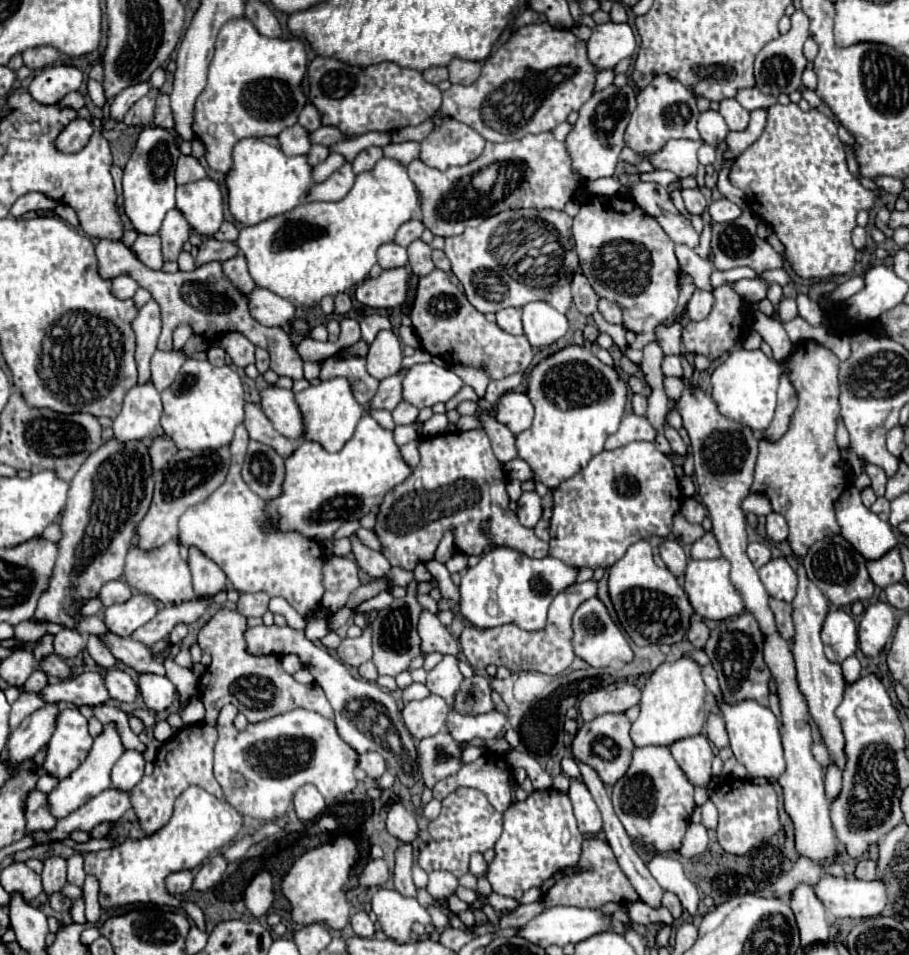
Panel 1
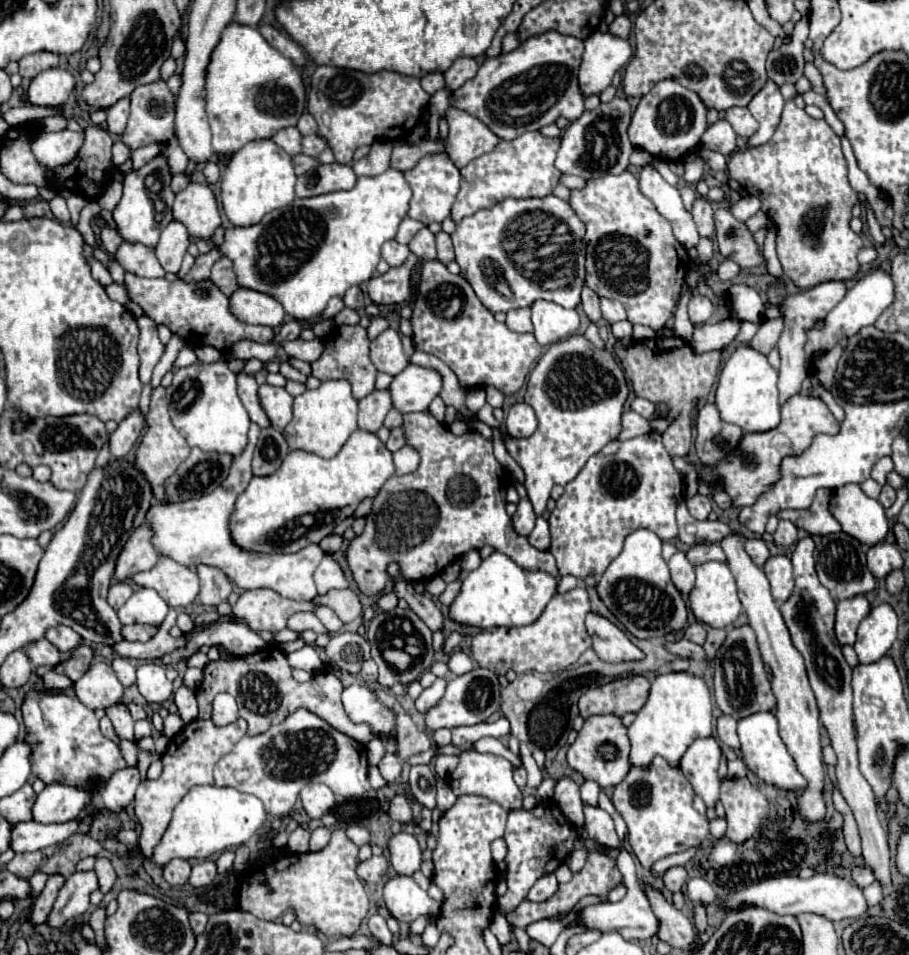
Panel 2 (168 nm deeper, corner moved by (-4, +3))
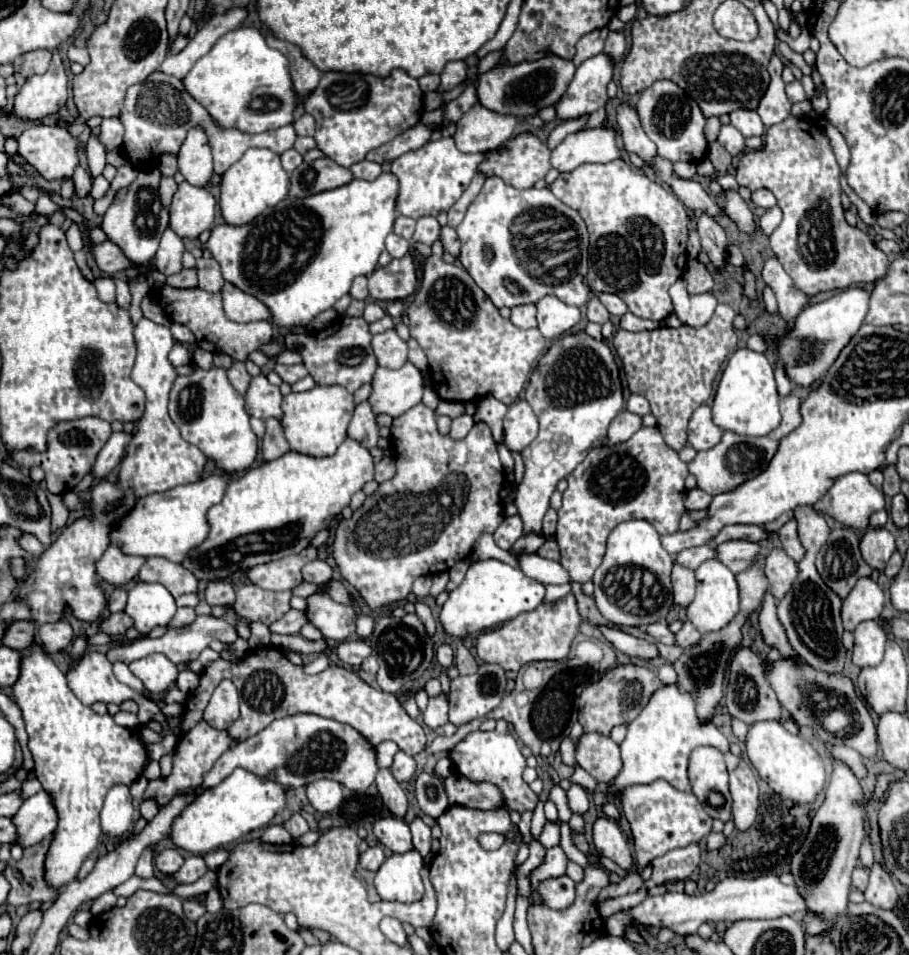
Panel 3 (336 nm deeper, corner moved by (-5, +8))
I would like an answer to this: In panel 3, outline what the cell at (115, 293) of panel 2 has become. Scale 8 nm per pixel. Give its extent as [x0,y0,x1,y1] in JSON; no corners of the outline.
[93,276,115,302]

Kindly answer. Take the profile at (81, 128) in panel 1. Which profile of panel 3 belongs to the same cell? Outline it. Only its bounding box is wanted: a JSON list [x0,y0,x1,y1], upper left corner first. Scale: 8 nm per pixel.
[19,124,79,180]

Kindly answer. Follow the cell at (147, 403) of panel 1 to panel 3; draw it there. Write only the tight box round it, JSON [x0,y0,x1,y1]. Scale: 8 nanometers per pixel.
[91,432,131,480]

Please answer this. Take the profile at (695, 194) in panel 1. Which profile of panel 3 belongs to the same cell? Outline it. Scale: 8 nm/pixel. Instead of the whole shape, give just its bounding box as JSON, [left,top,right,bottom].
[697,214,727,270]

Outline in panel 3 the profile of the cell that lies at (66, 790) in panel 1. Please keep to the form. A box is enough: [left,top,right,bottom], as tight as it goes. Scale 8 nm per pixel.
[11,790,57,848]

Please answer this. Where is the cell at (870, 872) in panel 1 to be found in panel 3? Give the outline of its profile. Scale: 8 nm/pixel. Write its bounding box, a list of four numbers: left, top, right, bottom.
[853,868,869,890]

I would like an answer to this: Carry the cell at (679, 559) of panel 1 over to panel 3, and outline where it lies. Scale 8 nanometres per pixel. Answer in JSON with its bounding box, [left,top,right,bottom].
[673,566,695,608]

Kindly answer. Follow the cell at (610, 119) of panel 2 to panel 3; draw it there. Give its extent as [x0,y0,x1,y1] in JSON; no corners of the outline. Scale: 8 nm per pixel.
[551,126,621,172]

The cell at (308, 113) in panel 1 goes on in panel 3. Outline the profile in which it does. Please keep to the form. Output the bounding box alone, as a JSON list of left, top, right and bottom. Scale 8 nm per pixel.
[293,112,315,136]

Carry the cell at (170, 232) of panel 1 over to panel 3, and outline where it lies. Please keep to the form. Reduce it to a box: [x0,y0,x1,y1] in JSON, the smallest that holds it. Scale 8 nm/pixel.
[155,228,185,276]

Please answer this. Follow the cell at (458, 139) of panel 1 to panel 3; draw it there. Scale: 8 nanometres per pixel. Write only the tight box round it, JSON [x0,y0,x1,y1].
[453,104,519,152]

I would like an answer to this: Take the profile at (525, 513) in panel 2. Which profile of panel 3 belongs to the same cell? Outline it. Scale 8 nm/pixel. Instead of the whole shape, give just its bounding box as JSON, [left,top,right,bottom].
[495,516,523,550]

